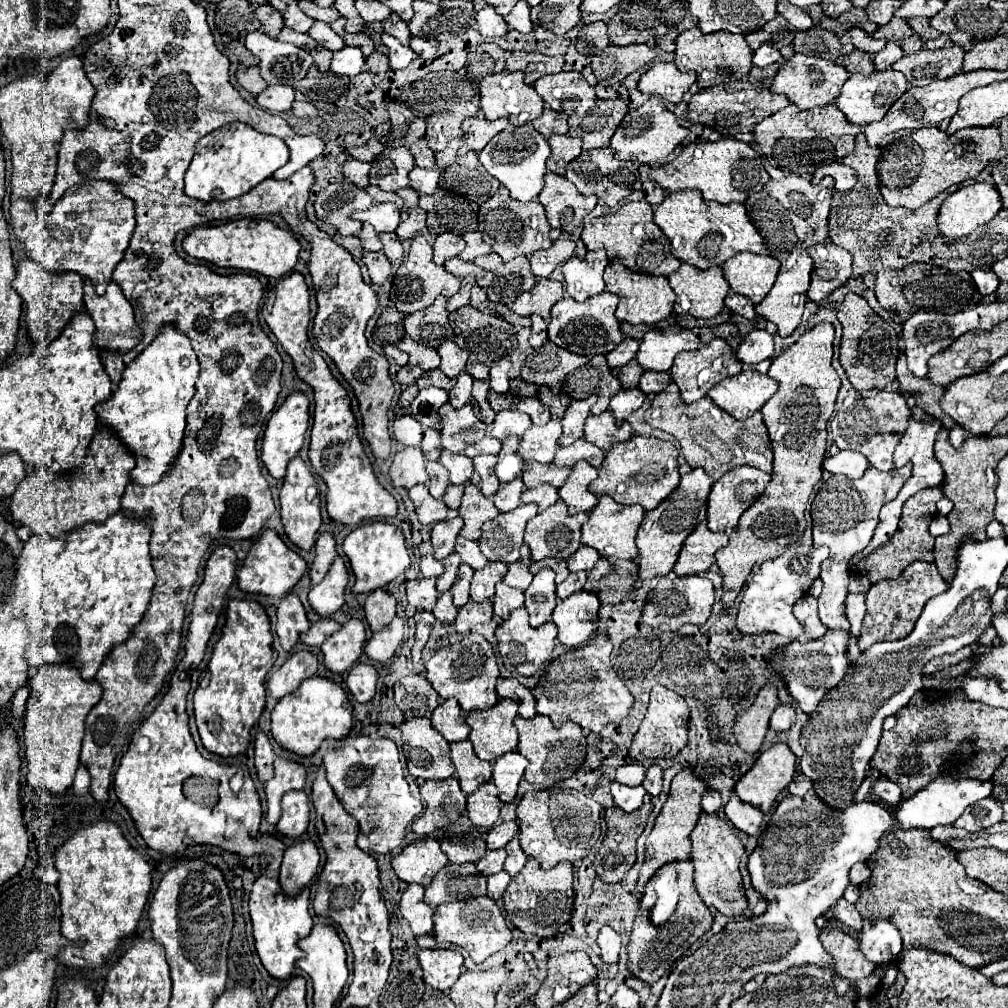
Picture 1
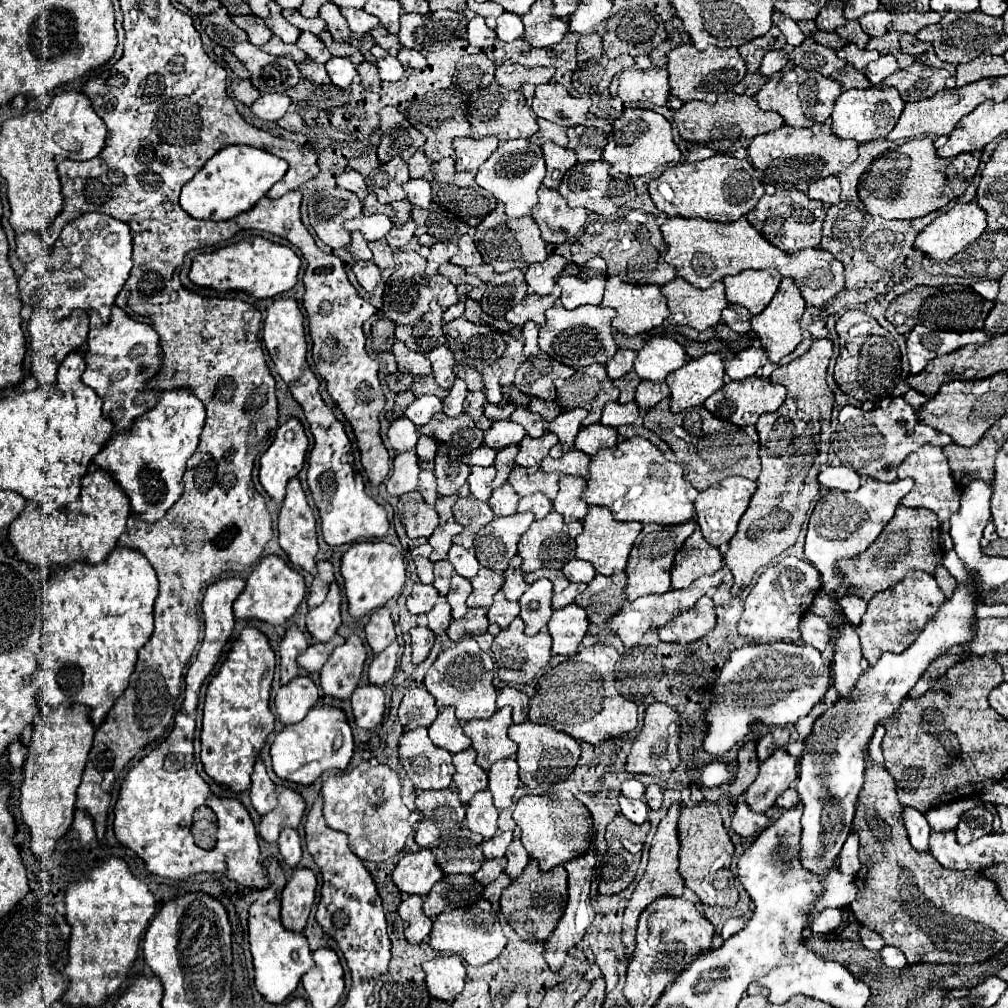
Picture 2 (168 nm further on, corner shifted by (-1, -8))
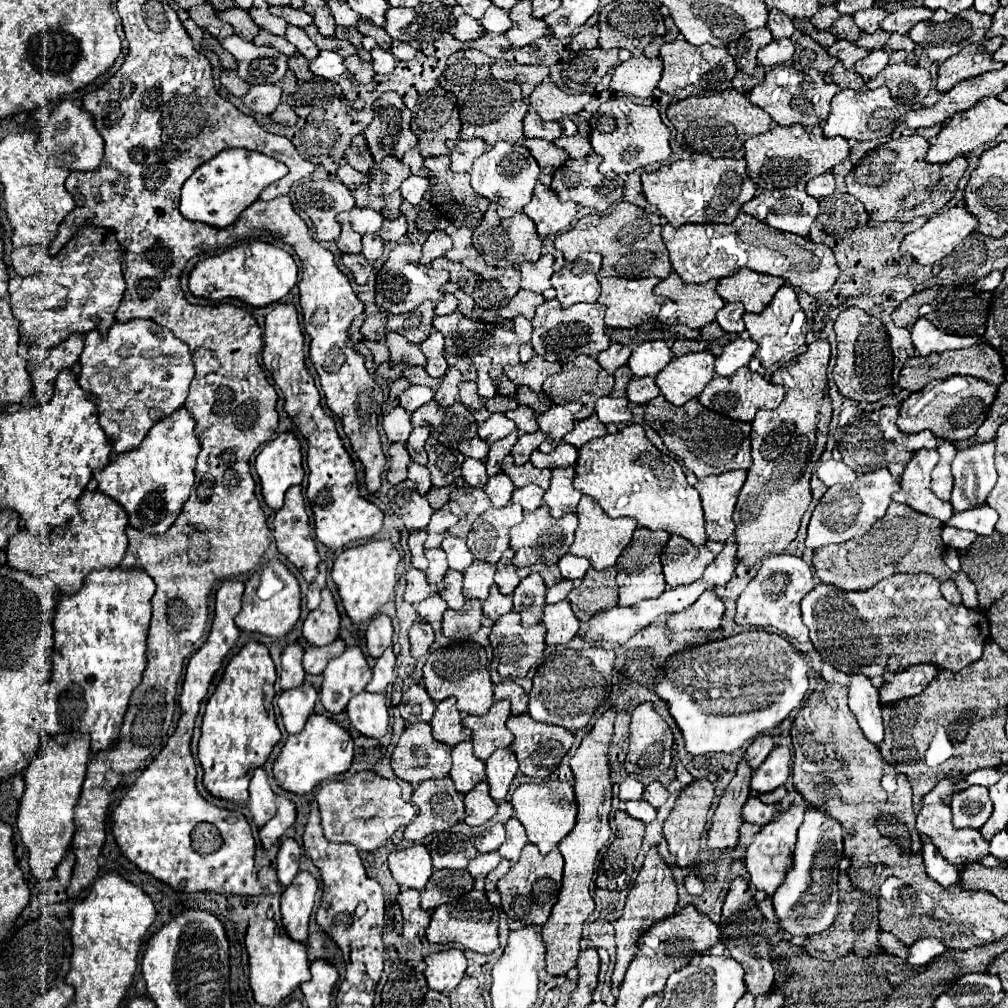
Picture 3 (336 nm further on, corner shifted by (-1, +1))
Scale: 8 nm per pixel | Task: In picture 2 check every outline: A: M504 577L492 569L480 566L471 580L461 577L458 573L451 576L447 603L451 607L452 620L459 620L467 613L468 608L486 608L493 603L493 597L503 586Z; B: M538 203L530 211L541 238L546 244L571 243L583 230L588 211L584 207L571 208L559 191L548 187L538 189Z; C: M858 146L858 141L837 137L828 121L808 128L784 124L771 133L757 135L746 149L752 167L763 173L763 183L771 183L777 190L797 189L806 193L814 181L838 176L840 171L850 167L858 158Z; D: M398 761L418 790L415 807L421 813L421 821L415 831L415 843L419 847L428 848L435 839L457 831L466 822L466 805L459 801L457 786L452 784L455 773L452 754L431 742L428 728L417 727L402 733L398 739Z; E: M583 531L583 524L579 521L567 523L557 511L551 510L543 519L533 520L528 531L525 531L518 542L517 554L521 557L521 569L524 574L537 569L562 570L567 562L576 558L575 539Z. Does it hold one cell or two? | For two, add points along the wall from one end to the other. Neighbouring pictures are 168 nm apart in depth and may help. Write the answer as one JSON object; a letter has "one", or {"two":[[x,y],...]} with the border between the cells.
{"A":{"two":[[470,580],[471,590],[465,601],[467,608]]},"B":"one","C":"one","D":{"two":[[451,784],[444,788],[418,791]]},"E":"one"}

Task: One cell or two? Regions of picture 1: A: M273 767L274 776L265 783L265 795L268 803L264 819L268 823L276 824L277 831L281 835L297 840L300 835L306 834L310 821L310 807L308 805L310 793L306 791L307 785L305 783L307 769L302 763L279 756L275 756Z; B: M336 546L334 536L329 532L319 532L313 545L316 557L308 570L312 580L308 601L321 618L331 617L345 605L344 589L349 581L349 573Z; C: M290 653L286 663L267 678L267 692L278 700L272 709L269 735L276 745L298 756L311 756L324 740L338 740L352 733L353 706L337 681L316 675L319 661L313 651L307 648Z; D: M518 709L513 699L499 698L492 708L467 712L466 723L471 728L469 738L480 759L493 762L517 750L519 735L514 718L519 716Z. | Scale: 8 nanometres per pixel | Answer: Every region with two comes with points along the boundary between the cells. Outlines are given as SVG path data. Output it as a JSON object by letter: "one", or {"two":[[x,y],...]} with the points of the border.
{"A":{"two":[[305,789],[291,789],[281,797],[281,810],[277,824]]},"B":{"two":[[337,554],[323,578],[312,586]]},"C":{"two":[[315,675],[308,676],[293,691],[278,700]]},"D":"one"}

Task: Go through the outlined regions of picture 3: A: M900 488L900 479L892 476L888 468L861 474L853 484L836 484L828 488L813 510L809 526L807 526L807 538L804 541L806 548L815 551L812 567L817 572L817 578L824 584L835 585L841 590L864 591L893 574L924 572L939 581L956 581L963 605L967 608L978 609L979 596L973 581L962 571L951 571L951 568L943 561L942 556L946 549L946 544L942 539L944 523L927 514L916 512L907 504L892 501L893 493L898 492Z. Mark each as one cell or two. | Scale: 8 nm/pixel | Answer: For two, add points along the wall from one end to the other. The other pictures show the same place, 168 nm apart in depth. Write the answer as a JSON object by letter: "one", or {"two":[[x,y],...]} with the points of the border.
{"A":{"two":[[892,501],[887,506],[886,512],[864,534],[845,541],[829,543],[815,551]]}}

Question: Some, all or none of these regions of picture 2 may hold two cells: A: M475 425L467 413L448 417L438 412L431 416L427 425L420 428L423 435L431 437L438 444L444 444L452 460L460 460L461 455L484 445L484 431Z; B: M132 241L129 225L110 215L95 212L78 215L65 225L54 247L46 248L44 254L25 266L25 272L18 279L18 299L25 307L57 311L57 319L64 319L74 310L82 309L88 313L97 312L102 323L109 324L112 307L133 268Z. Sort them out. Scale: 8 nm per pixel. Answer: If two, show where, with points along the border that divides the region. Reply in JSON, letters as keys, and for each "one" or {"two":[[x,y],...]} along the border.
{"A":"one","B":"one"}

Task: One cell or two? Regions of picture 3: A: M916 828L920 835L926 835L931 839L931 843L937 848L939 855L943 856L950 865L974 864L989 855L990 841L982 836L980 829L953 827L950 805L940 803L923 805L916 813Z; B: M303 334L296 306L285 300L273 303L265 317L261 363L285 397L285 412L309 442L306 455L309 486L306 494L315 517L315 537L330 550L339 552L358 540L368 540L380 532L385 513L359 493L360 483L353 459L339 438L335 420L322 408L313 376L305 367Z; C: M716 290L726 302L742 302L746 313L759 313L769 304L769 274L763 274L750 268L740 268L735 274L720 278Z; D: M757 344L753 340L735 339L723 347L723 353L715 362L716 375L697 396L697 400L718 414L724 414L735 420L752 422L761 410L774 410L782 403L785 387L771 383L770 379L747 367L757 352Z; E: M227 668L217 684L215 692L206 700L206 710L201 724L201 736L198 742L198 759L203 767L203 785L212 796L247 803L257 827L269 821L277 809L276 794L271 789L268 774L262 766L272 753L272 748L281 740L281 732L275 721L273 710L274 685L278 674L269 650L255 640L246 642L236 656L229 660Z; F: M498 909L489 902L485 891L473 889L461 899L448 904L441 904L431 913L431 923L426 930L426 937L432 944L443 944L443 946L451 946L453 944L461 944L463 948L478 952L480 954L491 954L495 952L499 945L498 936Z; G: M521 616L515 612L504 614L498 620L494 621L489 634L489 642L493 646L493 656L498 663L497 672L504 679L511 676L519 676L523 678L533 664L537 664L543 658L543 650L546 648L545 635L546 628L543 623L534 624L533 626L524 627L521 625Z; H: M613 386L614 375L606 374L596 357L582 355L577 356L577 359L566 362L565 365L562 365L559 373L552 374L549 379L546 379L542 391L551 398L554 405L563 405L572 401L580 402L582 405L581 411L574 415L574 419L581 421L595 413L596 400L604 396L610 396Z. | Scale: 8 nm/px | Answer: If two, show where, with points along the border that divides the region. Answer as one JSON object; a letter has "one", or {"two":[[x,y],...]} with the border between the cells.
{"A":"one","B":"one","C":"one","D":{"two":[[746,367],[740,367],[728,376],[716,375]]},"E":{"two":[[261,767],[258,766],[253,771],[249,780],[247,803]]},"F":"one","G":"one","H":"one"}

